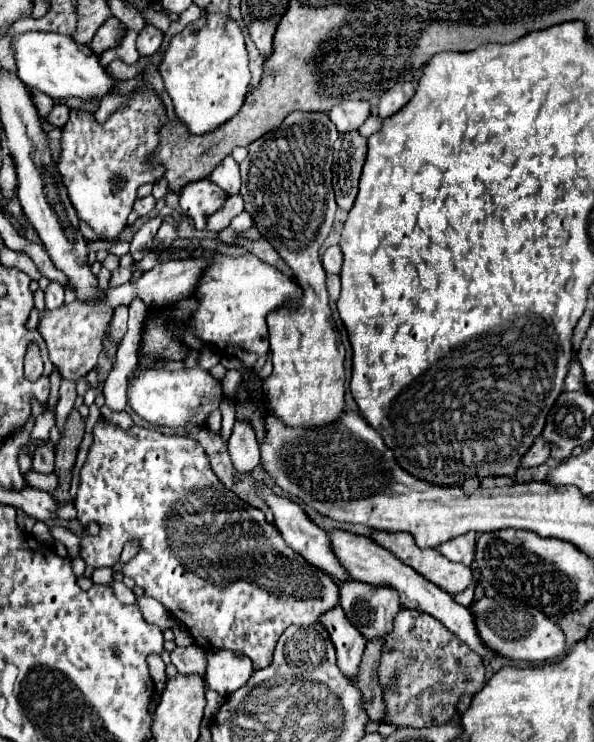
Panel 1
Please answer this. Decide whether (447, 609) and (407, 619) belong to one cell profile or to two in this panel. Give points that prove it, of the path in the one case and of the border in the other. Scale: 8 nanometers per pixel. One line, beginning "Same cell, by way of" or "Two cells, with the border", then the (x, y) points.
Two cells, with the border (402, 608), (417, 609), (418, 611), (429, 613), (467, 644)

